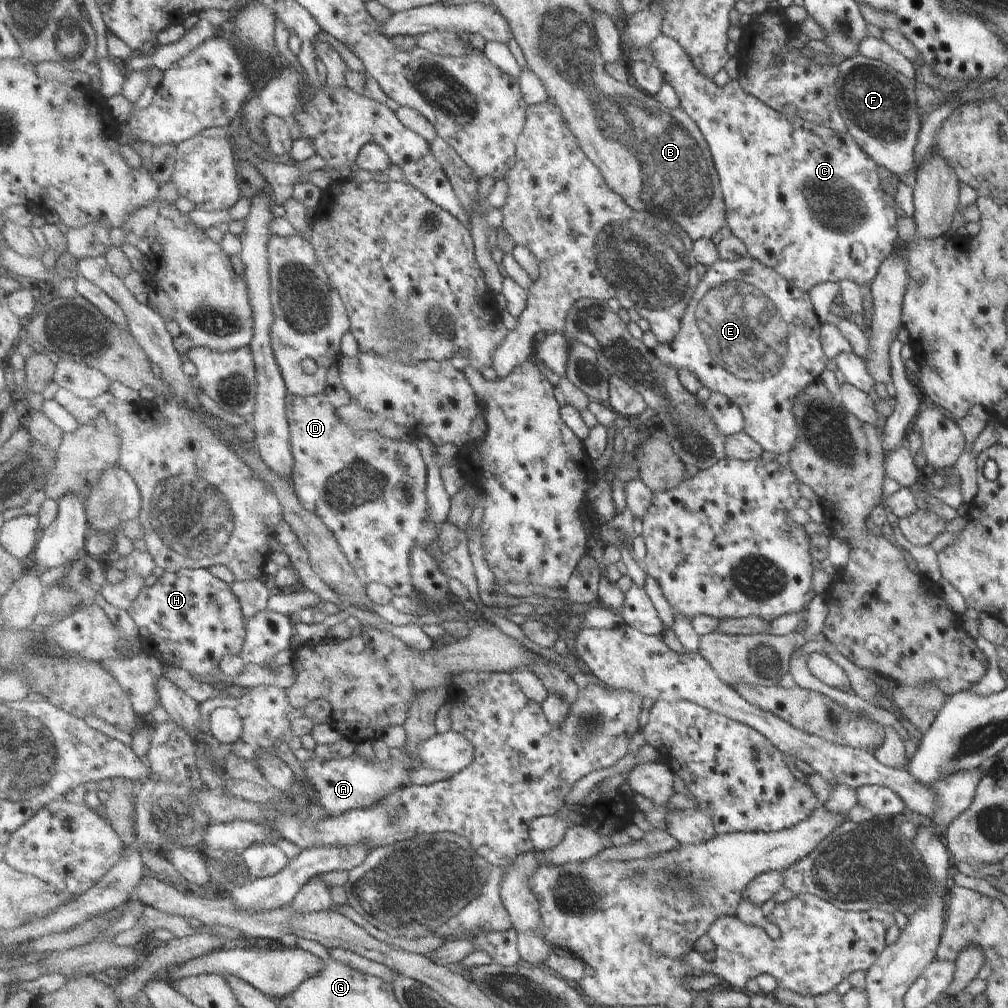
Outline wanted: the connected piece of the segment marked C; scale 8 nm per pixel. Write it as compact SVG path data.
M662 34L651 46L665 83L675 88L681 109L699 125L718 173L726 204L725 225L732 236L743 243L747 255L775 270L783 280L805 294L819 283L848 280L859 287L869 284L879 265L893 252L898 218L893 196L879 184L881 175L875 170L875 162L855 140L846 132L833 132L802 118L787 118L746 93L737 79L721 88L716 86L712 79L699 74L678 40Z

